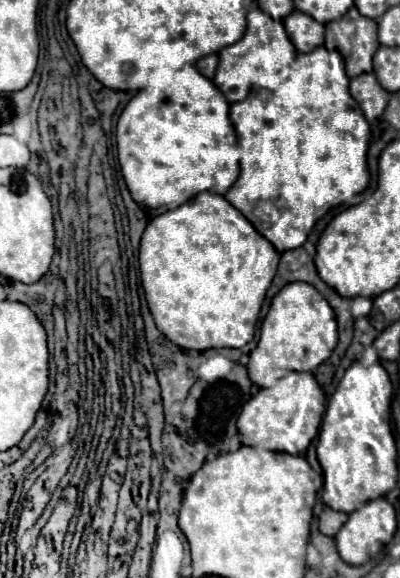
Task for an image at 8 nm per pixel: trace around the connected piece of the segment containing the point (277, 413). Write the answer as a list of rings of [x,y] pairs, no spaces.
[[[315,370],[283,372],[283,376],[271,382],[269,388],[259,388],[237,418],[241,442],[247,446],[263,446],[275,452],[305,454],[307,446],[319,432],[321,416],[325,412],[325,394],[319,388],[313,372]]]

